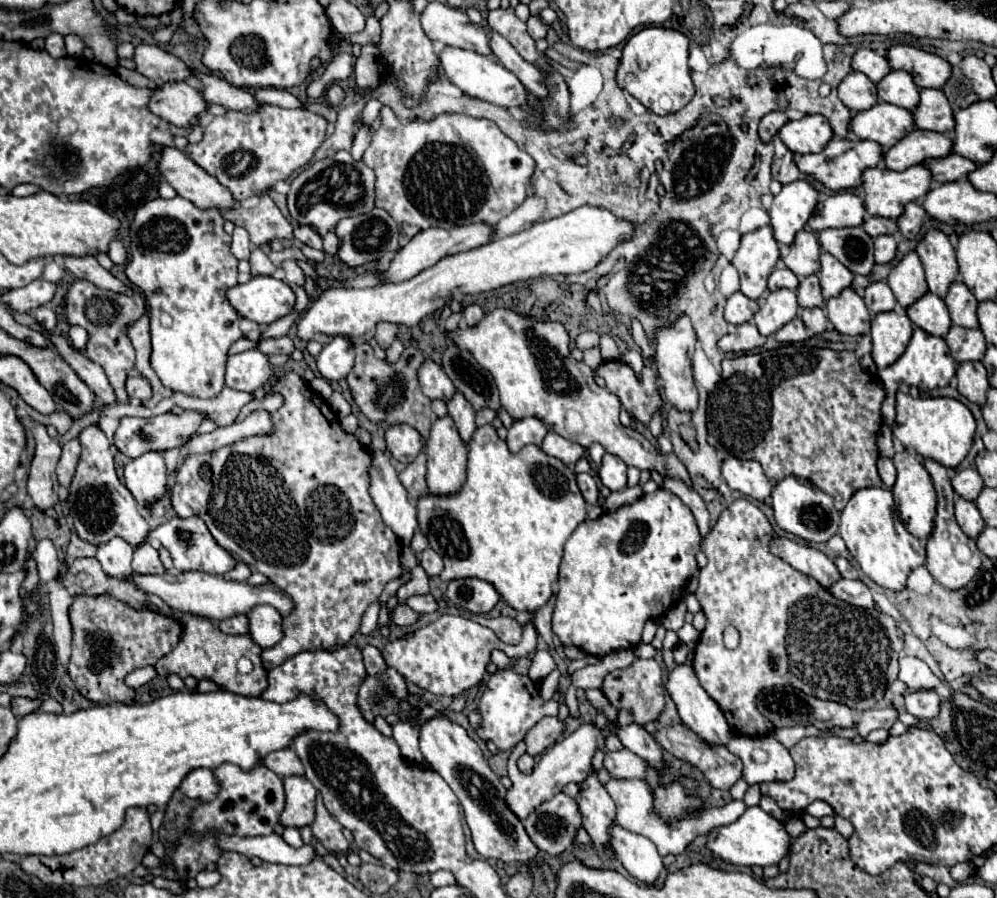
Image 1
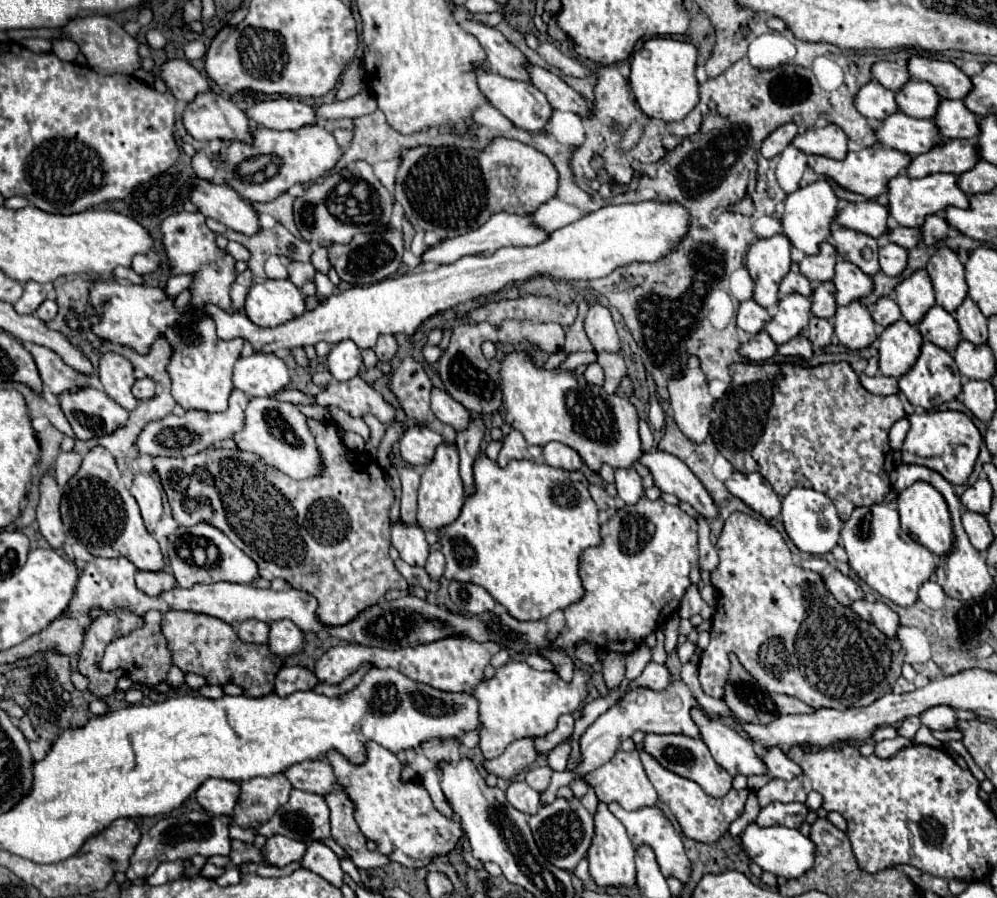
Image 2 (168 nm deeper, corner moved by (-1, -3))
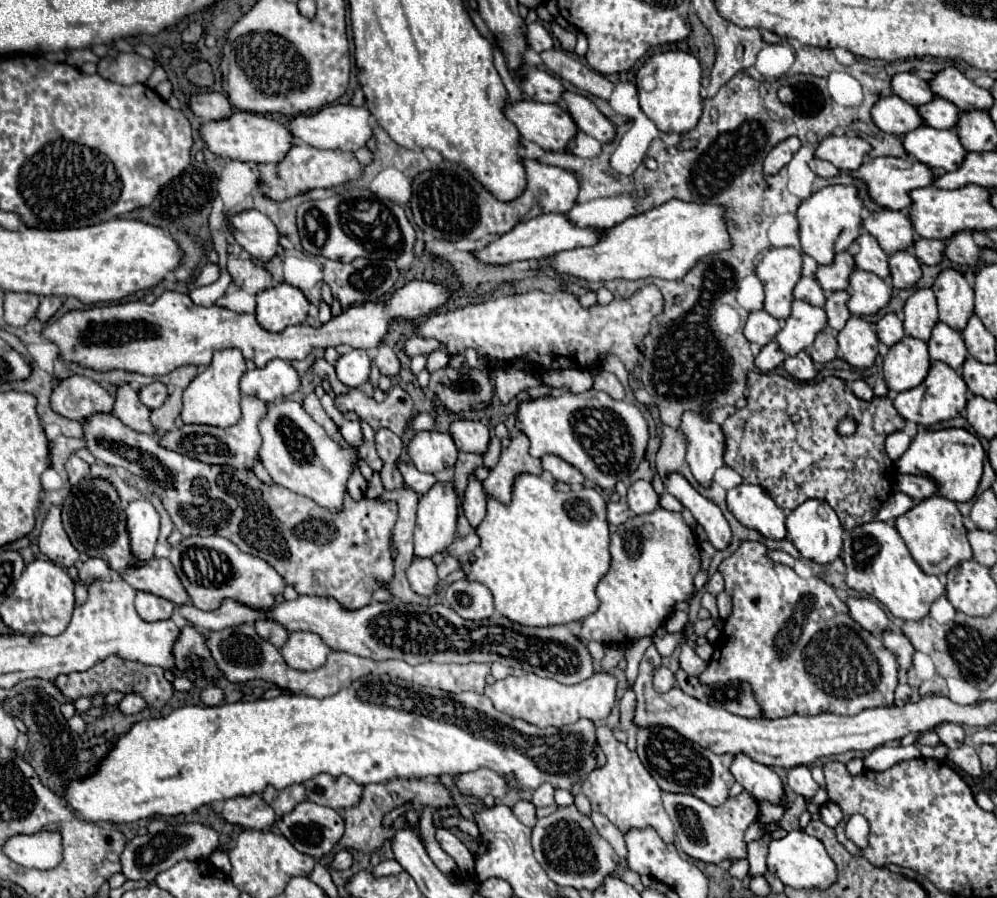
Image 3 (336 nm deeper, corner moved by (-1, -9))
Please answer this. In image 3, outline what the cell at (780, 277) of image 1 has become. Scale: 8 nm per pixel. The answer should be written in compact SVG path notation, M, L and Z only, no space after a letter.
M802 277L794 289L794 297L808 301L810 305L816 305L816 307L824 307L826 303L826 295L814 277Z

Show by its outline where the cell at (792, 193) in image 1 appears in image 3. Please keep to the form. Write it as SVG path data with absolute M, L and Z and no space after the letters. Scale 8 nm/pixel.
M832 185L832 187L820 189L818 193L812 193L808 199L802 201L796 213L800 221L802 253L814 257L820 265L834 263L836 253L846 251L860 237L862 209L864 209L864 203L854 185Z

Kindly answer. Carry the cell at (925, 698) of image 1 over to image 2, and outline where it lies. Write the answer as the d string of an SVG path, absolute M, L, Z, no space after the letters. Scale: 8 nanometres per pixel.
M930 707L930 711L924 711L920 715L922 725L926 725L928 729L954 729L956 723L956 715L950 707Z

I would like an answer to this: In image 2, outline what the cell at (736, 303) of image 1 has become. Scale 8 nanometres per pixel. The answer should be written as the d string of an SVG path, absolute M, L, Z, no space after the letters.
M748 299L748 301L742 301L740 307L738 307L738 313L736 313L736 325L750 333L750 335L756 335L758 331L762 331L762 327L770 321L770 315L764 307L760 307L756 301Z

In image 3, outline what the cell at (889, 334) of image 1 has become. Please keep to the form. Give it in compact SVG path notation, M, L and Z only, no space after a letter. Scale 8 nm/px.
M904 337L900 343L890 347L884 357L884 381L892 391L908 391L918 387L930 369L928 345L914 337Z

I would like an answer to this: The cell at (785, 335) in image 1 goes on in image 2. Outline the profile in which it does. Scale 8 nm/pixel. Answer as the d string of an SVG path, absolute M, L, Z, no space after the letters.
M796 335L788 343L778 345L778 353L780 355L800 355L804 359L810 359L812 357L812 343L804 335Z

